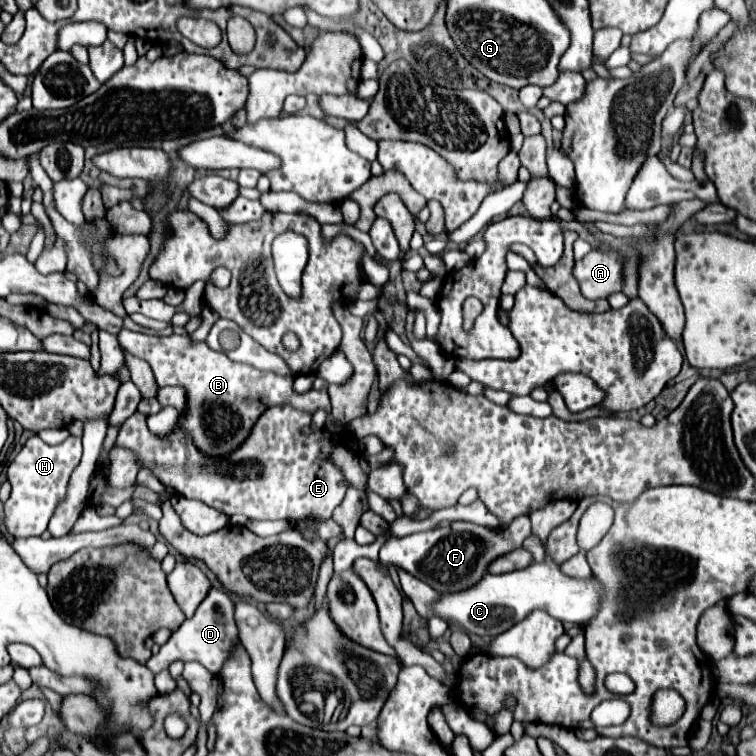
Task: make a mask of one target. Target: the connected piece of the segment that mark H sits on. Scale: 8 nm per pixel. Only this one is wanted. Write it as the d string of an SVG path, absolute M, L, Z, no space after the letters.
M32 435L22 451L8 465L8 481L12 485L10 499L4 503L4 527L12 537L26 539L46 531L56 507L66 499L72 471L82 457L82 441L68 437L64 443L46 445L38 435Z

